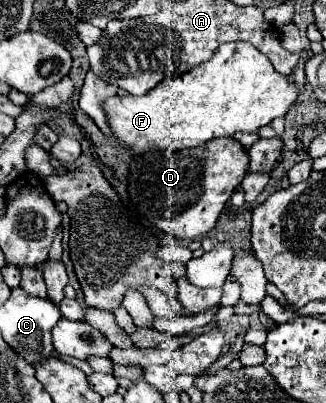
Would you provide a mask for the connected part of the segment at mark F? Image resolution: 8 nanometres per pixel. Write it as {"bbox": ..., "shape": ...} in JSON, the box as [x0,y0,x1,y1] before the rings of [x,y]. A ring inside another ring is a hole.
{"bbox":[103,41,299,153],"shape":[[[231,41],[223,43],[209,61],[185,71],[183,75],[157,83],[157,87],[147,95],[141,97],[115,95],[103,103],[103,109],[107,111],[107,119],[119,143],[127,145],[135,153],[153,149],[179,151],[199,147],[215,137],[231,137],[237,131],[255,133],[259,127],[269,125],[275,117],[283,117],[293,107],[297,97],[299,97],[297,83],[291,77],[275,71],[271,61],[259,49],[255,49],[247,41]]]}

